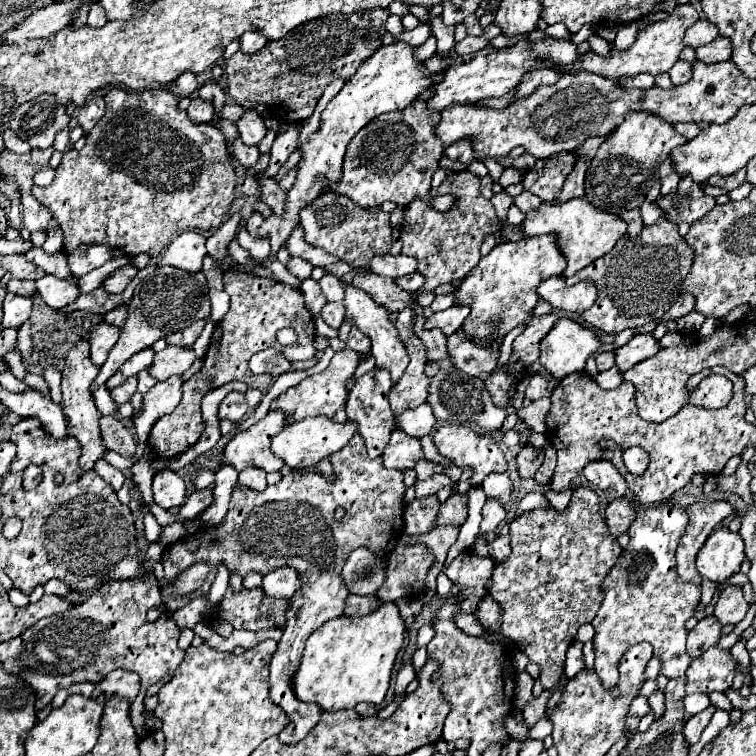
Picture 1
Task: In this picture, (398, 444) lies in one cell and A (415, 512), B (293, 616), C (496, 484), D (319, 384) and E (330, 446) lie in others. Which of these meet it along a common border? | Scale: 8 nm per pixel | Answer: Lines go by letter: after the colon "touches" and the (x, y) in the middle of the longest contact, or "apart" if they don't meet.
A: apart
B: touches (390, 468)
C: apart
D: apart
E: apart

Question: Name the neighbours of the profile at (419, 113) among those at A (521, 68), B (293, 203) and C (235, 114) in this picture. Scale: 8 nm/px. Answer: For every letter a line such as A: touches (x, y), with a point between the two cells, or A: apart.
A: touches (430, 109)
B: touches (351, 140)
C: apart

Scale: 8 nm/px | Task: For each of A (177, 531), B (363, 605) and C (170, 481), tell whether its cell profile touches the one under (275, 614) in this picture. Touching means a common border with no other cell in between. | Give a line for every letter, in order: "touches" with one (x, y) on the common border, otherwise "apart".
A: apart
B: apart
C: apart

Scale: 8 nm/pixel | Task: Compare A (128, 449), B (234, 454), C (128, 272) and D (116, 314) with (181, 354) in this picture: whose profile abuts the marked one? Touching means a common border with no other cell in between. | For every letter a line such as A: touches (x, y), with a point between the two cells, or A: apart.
A: apart
B: apart
C: apart
D: apart

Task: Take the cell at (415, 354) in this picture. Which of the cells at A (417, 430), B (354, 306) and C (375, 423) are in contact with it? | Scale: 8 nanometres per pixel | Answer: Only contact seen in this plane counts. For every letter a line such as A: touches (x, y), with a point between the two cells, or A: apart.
A: touches (411, 409)
B: touches (405, 351)
C: touches (389, 401)

